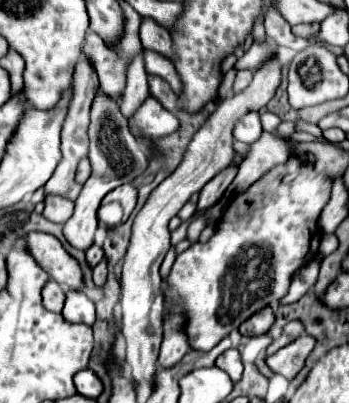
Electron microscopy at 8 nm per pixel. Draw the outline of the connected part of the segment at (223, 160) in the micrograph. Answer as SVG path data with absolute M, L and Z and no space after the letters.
M278 55L268 57L264 65L254 73L252 83L232 95L226 97L214 113L208 117L208 121L202 125L202 129L194 135L192 143L188 145L188 151L182 159L182 163L174 169L172 175L168 175L148 197L144 207L134 219L132 227L132 239L128 245L128 251L122 259L122 273L120 273L120 313L122 313L122 335L126 339L126 365L130 367L130 375L136 383L142 379L154 381L154 373L158 369L158 349L162 343L162 277L158 273L168 249L170 249L170 231L168 231L168 221L178 215L178 211L186 205L192 193L198 193L218 169L224 169L232 157L232 129L236 121L246 115L248 111L260 111L276 93L280 87L280 77L282 77L282 63Z

